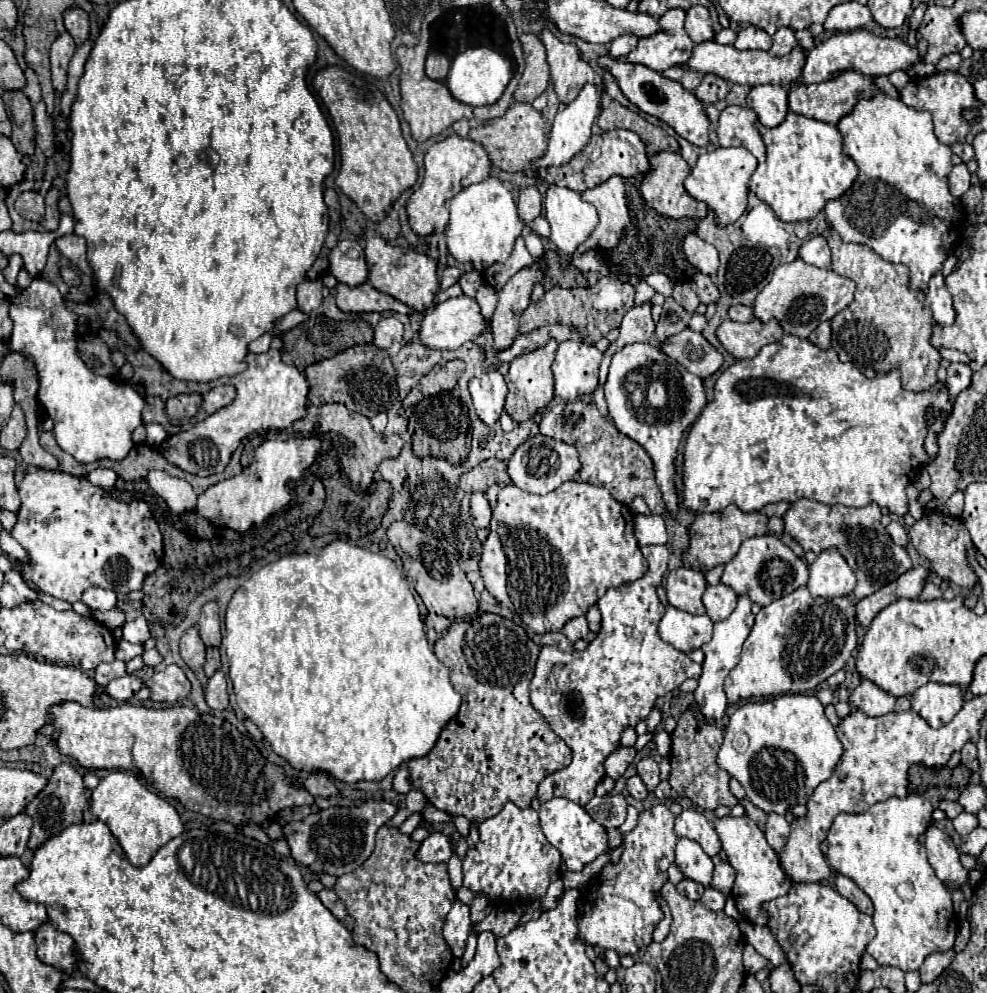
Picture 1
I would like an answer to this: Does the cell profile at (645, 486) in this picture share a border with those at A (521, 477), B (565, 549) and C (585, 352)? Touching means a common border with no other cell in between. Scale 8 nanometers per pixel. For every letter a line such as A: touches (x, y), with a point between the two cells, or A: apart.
A: touches (568, 444)
B: touches (608, 492)
C: touches (568, 401)

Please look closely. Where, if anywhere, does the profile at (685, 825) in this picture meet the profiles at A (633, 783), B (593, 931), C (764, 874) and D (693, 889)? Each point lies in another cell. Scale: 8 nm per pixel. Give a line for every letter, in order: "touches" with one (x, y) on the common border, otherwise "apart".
A: apart
B: touches (674, 829)
C: touches (717, 835)
D: apart

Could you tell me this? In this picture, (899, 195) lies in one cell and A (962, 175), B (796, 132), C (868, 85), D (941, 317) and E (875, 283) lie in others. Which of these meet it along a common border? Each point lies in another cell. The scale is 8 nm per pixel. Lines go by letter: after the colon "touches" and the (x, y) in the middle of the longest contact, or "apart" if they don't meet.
A: touches (948, 184)
B: touches (852, 160)
C: touches (854, 106)
D: touches (931, 279)
E: touches (880, 256)

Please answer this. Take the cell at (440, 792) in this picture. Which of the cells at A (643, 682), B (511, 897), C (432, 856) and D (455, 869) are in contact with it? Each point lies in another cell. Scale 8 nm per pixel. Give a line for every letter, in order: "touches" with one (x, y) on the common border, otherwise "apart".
A: touches (548, 724)
B: touches (502, 808)
C: apart
D: apart

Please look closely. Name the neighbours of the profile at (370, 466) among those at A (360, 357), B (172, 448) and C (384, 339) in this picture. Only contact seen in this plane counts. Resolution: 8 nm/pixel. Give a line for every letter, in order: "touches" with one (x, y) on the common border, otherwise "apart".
A: touches (344, 406)
B: touches (304, 417)
C: apart

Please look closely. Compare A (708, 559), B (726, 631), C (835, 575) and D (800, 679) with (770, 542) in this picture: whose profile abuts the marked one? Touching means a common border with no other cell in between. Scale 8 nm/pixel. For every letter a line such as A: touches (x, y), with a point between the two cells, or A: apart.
A: touches (740, 546)
B: touches (746, 596)
C: touches (808, 574)
D: touches (783, 595)

